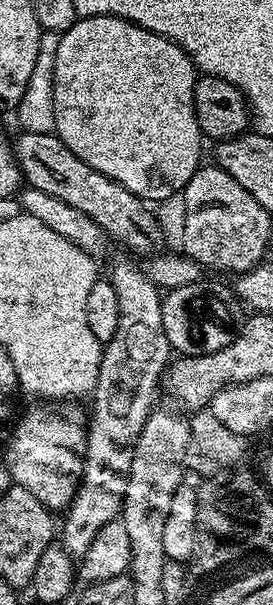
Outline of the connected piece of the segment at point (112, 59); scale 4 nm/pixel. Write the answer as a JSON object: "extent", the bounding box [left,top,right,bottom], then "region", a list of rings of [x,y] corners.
{"extent":[54,16,202,204],"region":[[[114,16],[77,17],[73,26],[65,34],[60,35],[58,56],[54,56],[54,124],[56,125],[54,133],[65,142],[66,148],[74,152],[74,156],[79,160],[88,164],[92,171],[101,173],[112,182],[126,187],[148,204],[160,203],[166,197],[183,192],[194,172],[202,165],[200,159],[202,135],[198,128],[198,116],[194,112],[194,84],[197,77],[196,65],[192,63],[188,53],[169,38],[163,38],[138,24]]]}

